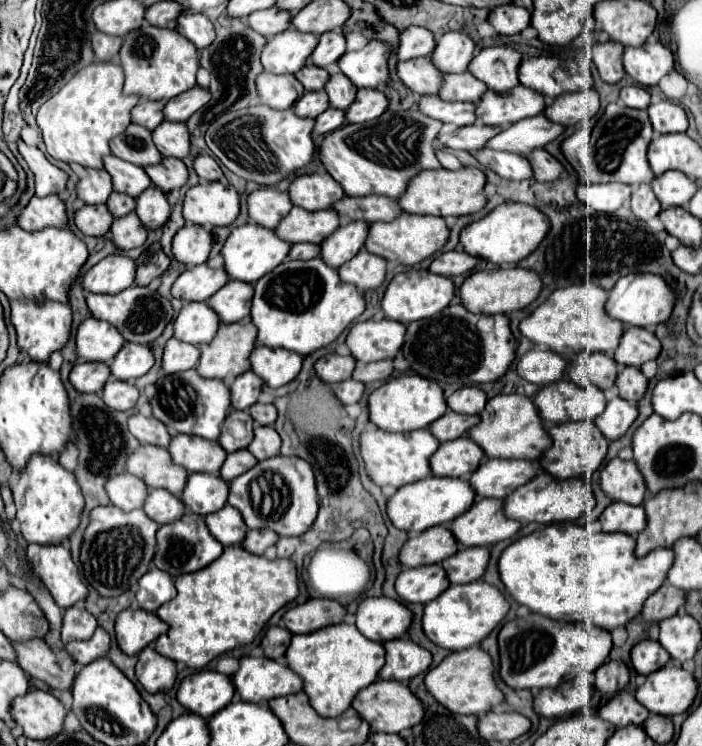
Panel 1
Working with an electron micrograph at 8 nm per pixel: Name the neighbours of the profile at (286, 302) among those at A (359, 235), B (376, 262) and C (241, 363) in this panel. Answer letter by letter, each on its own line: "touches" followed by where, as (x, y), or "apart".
A: touches (326, 263)
B: touches (348, 282)
C: touches (256, 329)

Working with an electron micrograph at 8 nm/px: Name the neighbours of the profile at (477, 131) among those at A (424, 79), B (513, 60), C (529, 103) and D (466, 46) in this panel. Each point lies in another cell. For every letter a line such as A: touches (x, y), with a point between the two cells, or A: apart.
A: apart
B: apart
C: touches (489, 125)
D: apart

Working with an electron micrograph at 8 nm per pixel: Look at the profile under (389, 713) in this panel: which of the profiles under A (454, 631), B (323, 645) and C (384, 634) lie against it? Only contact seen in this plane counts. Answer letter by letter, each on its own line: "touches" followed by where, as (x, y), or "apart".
A: apart
B: touches (361, 690)
C: apart

